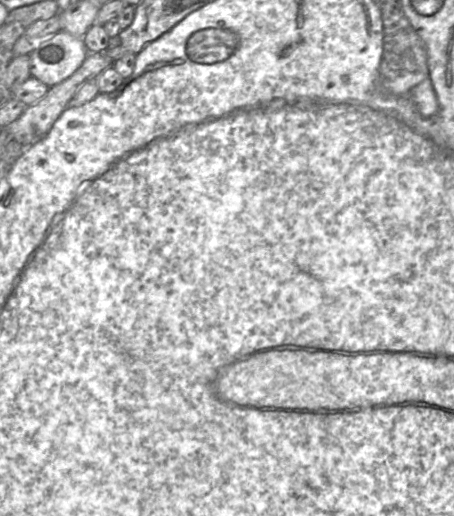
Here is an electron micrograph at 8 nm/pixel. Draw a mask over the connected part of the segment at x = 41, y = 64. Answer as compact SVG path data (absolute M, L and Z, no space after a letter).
M59 31L29 55L31 77L54 87L70 78L88 55L83 38Z

